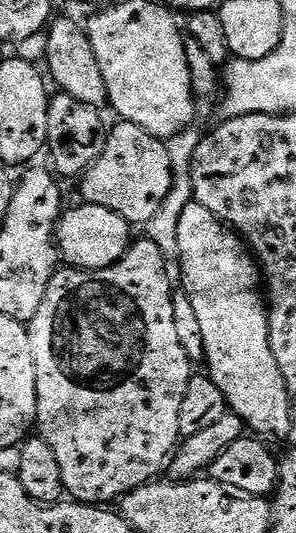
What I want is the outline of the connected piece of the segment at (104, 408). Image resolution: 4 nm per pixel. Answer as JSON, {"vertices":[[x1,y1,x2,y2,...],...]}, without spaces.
{"vertices":[[148,238,141,239,135,239,131,243,120,262,104,270,83,272,80,268,66,266,55,271,44,294,44,302,40,302,40,310,36,310,36,314,28,322,32,362,36,366,36,432,44,442,48,442,48,446,52,446,52,454,56,454,56,463,60,465,60,478,66,487,65,495,79,504,106,506,111,503,109,500,121,501,122,497,132,490,151,483,157,477,154,475,161,468,163,471,167,467,180,443,180,405,184,402,184,393,188,390,192,361,188,354,184,354,184,346,180,346,180,338,176,335,176,318,172,318,175,289,170,288,170,276,166,273,167,257,160,254,156,242]]}

